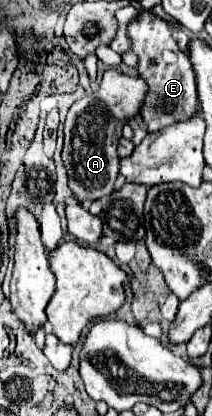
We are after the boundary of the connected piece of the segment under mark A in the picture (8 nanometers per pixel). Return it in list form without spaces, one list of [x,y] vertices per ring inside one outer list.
[[[110,68],[104,72],[98,90],[90,96],[74,102],[64,122],[64,148],[62,162],[68,174],[68,186],[78,202],[94,202],[114,192],[120,158],[116,154],[122,126],[140,112],[140,104],[146,94],[146,82],[142,78],[130,78]]]

